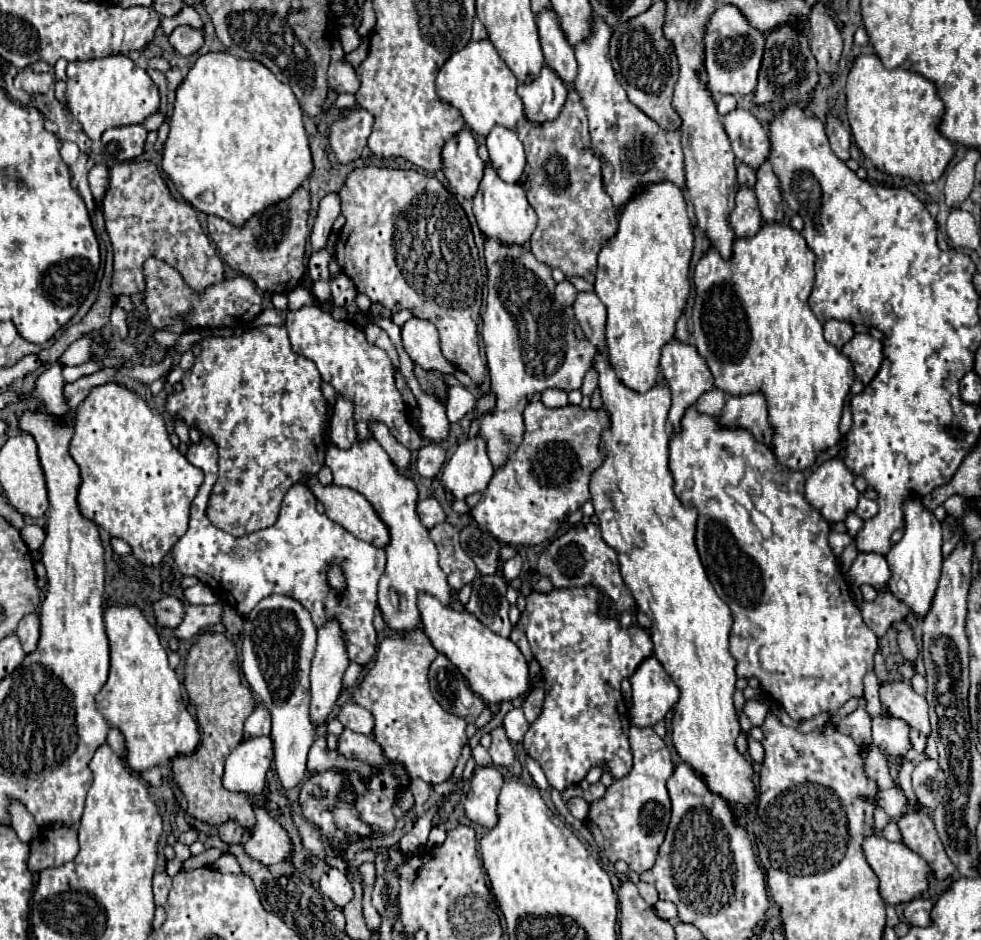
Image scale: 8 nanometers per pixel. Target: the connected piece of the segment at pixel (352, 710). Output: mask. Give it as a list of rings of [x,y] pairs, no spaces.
[[[345,703],[337,717],[343,723],[343,727],[347,727],[355,733],[369,735],[373,731],[373,715],[357,703]]]

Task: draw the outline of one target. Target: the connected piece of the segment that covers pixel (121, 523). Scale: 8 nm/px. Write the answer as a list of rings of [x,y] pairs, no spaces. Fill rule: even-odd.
[[[117,383],[95,387],[87,399],[77,407],[73,425],[73,439],[69,453],[79,467],[81,483],[77,493],[77,505],[83,517],[97,523],[111,537],[119,537],[131,545],[131,555],[147,567],[155,567],[171,551],[175,541],[183,537],[189,521],[191,501],[203,483],[203,471],[187,461],[169,441],[163,415],[155,413],[141,397],[129,389],[121,389]]]

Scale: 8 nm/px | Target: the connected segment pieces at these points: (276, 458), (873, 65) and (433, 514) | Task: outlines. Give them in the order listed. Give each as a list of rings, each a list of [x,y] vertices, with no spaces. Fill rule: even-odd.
[[[261,325],[239,337],[201,341],[201,353],[193,369],[183,375],[181,385],[181,391],[169,395],[167,411],[173,417],[181,415],[189,427],[197,427],[201,435],[213,437],[219,445],[219,479],[207,503],[209,521],[233,537],[271,527],[277,521],[283,493],[287,493],[291,481],[303,483],[305,475],[315,475],[325,459],[323,429],[327,427],[327,401],[323,409],[317,365],[291,349],[285,325]]]
[[[859,55],[849,73],[845,93],[855,143],[879,171],[917,183],[933,183],[945,173],[953,157],[953,143],[937,129],[943,103],[931,81],[907,65],[889,71],[877,55]]]
[[[427,497],[427,499],[419,501],[417,503],[417,513],[421,517],[421,523],[427,529],[431,529],[433,525],[445,521],[445,513],[443,513],[443,509],[441,509],[441,505],[439,505],[439,501],[435,497]]]

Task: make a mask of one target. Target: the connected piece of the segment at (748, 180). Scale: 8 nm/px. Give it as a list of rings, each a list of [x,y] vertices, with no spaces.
[[[739,165],[737,167],[737,179],[739,179],[739,185],[741,187],[753,187],[755,185],[755,171],[747,165]]]

